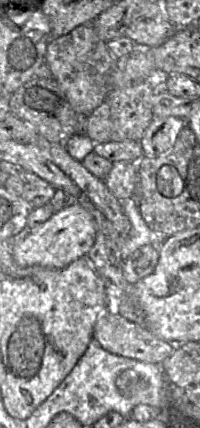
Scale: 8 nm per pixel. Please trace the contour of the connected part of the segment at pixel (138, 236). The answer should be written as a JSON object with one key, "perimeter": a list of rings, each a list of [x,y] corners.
{"perimeter":[[[133,197],[121,199],[120,205],[131,223],[129,235],[122,242],[123,260],[141,246],[148,244],[159,246],[166,240],[168,236],[148,226]]]}

